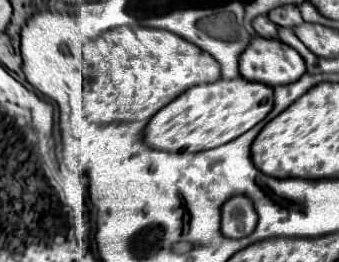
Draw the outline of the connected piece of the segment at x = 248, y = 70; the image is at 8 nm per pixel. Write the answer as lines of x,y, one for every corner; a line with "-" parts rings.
253,37
247,45
247,49
239,55
239,73
241,77
249,81
261,81
265,85
287,85
297,81
305,73
305,61
303,57
289,45
285,45
279,39
265,39
265,37

